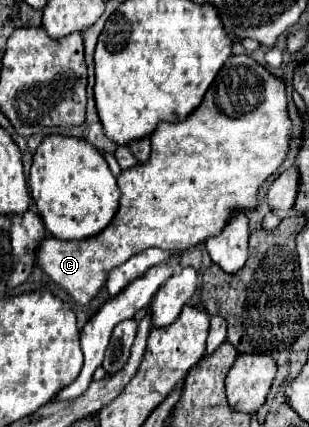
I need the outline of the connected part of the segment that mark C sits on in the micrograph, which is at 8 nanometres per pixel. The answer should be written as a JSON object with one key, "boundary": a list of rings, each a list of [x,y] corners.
{"boundary":[[[239,54],[239,56],[231,56],[223,68],[219,70],[217,78],[213,80],[211,88],[205,92],[205,98],[203,102],[195,108],[195,112],[191,112],[191,116],[187,116],[183,122],[175,122],[175,124],[159,124],[159,128],[155,128],[155,132],[151,134],[151,156],[147,162],[143,164],[137,164],[135,168],[129,168],[129,170],[123,170],[117,178],[117,184],[119,184],[119,190],[121,190],[121,204],[119,204],[119,210],[115,214],[115,218],[111,220],[111,224],[101,230],[97,236],[89,236],[89,238],[83,238],[83,240],[59,240],[55,236],[47,236],[43,238],[43,242],[39,244],[37,248],[37,266],[61,288],[65,288],[69,292],[69,296],[77,302],[77,304],[89,304],[93,300],[93,296],[101,290],[101,286],[105,284],[107,280],[107,274],[115,268],[115,266],[121,266],[123,262],[127,262],[133,254],[139,254],[151,246],[157,246],[161,250],[167,250],[167,252],[175,252],[175,250],[187,250],[187,248],[193,248],[195,244],[207,240],[209,236],[215,236],[215,232],[219,232],[219,228],[223,228],[223,224],[227,222],[229,218],[229,212],[231,210],[249,210],[255,206],[255,200],[257,200],[257,192],[261,188],[261,184],[277,172],[277,168],[281,166],[281,162],[285,160],[285,154],[287,154],[287,148],[289,148],[289,134],[291,134],[291,120],[287,116],[287,96],[285,96],[285,84],[283,80],[275,78],[273,74],[269,74],[269,70],[261,64],[257,64],[253,58],[249,58],[247,54]]]}

